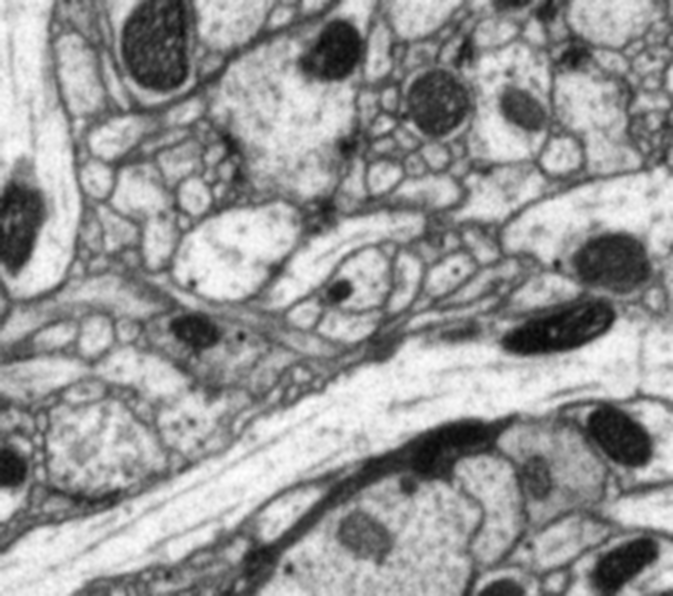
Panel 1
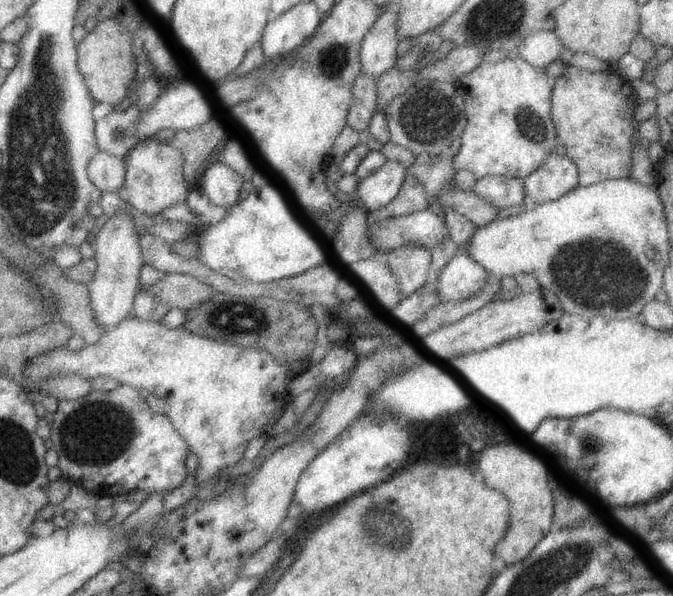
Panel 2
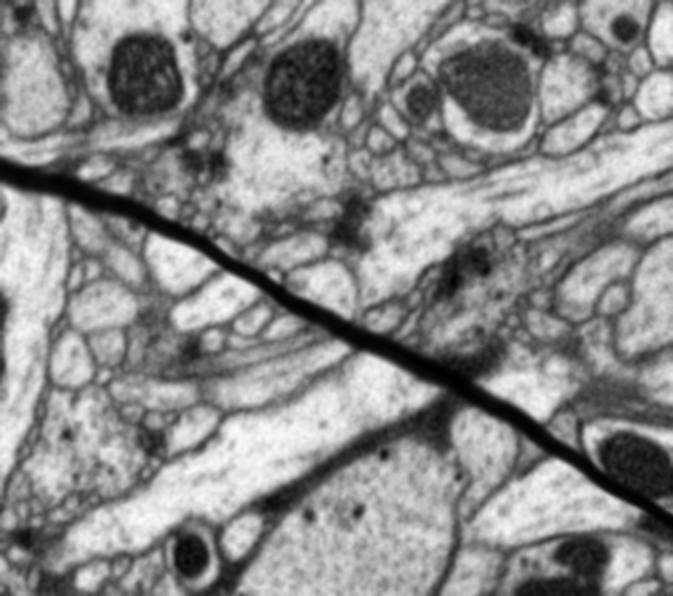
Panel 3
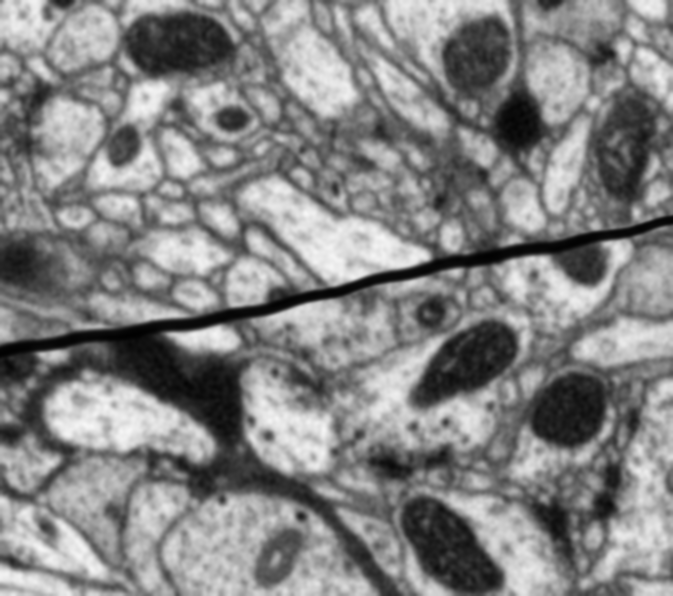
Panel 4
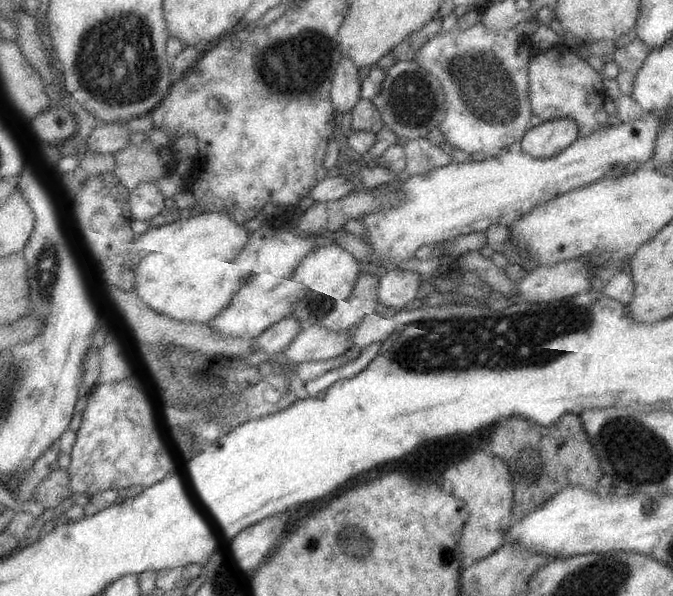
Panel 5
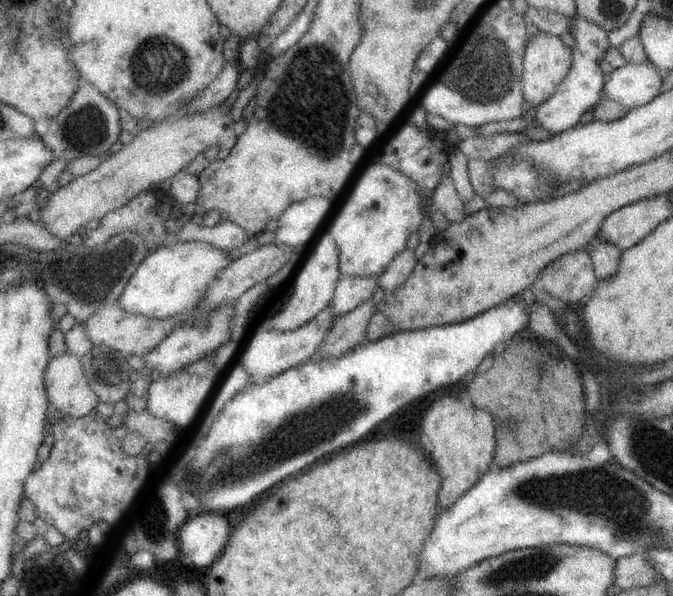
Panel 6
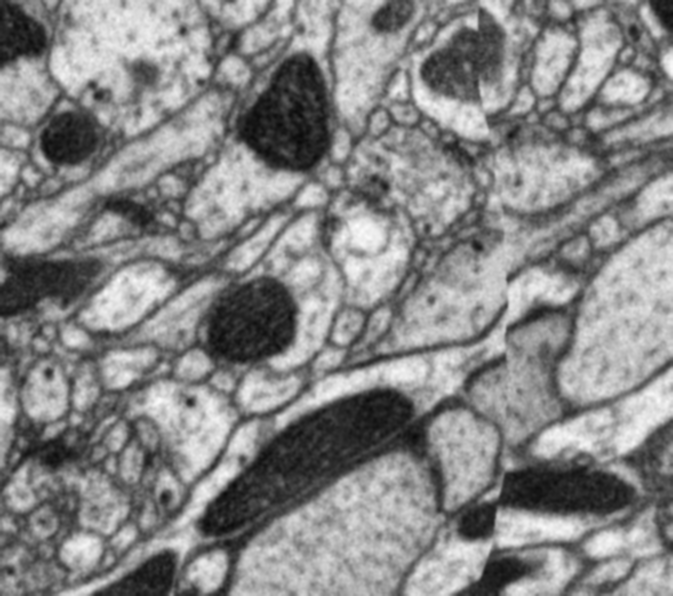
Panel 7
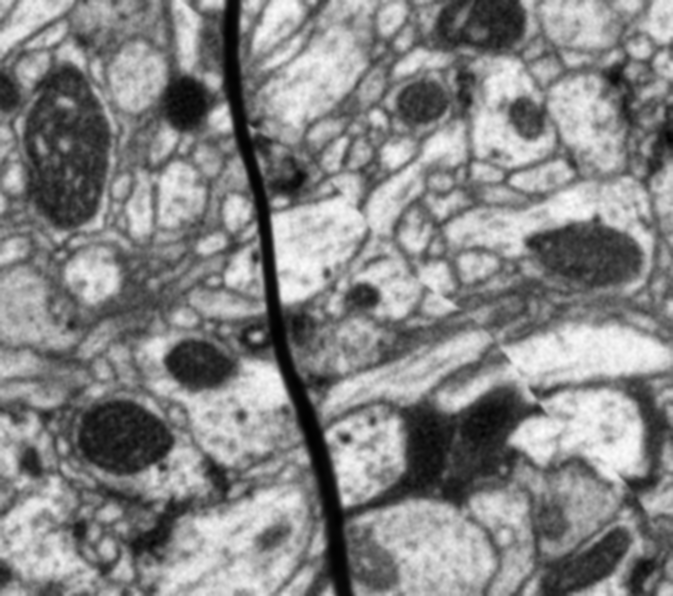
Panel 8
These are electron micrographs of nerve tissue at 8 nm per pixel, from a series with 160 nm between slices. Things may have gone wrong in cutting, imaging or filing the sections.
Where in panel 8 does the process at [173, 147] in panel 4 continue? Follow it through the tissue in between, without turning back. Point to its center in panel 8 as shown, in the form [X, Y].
[445, 149]

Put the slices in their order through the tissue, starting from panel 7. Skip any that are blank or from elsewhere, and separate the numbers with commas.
7, 6, 3, 5, 1, 2, 8, 4

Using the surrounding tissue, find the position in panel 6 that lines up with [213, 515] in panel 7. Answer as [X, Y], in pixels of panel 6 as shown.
[193, 487]

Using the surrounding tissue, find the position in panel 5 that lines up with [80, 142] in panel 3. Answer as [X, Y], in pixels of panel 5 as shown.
[46, 130]

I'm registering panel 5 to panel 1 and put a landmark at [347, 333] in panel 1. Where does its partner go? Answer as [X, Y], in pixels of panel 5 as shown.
[348, 342]

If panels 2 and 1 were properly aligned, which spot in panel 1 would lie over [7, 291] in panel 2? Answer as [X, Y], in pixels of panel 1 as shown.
[3, 295]

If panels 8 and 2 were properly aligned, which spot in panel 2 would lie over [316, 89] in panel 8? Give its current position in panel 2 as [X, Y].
[320, 111]

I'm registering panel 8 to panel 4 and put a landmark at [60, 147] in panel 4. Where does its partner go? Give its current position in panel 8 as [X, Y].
[597, 128]

